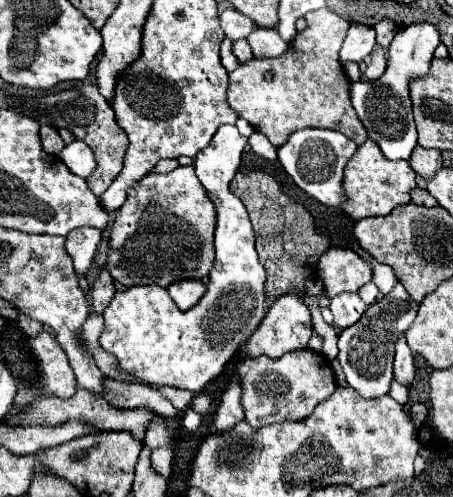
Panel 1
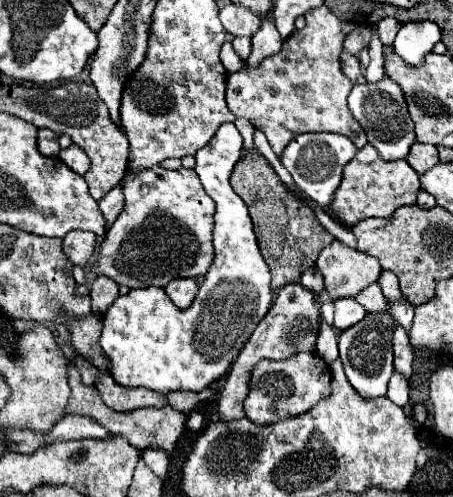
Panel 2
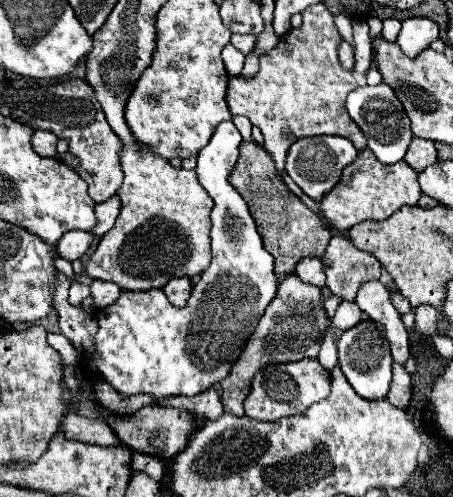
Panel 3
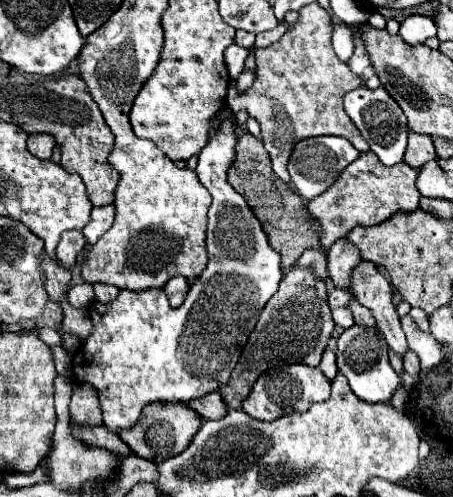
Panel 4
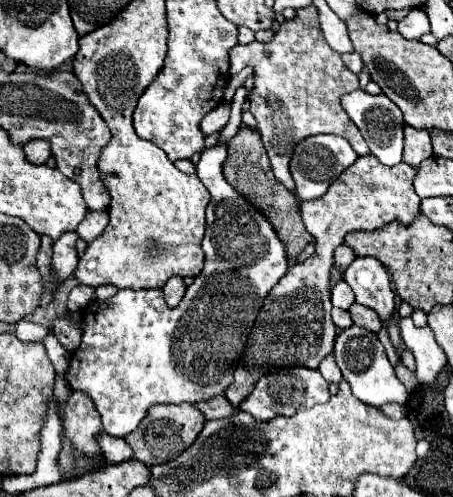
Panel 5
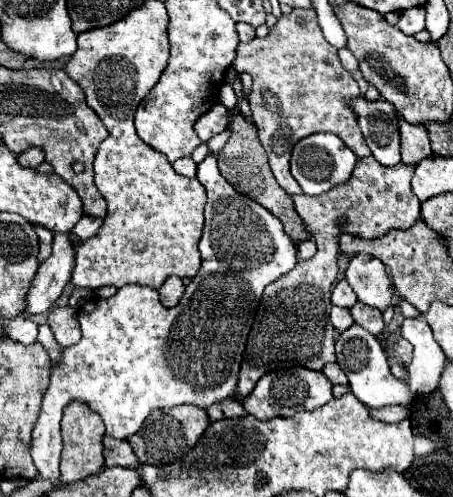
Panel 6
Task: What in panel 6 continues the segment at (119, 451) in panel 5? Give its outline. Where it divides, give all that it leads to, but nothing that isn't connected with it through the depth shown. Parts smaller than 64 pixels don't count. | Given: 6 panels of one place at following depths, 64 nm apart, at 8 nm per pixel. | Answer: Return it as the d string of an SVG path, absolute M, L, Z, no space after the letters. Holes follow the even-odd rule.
M106 436L104 438L104 460L106 466L122 466L122 468L138 468L140 462L126 440L116 440Z

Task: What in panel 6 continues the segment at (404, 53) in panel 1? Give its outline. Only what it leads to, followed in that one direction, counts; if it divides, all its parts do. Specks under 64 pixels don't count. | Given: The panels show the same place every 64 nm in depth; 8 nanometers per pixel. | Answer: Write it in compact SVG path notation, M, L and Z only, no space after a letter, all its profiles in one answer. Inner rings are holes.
M416 6L416 8L408 8L400 20L398 20L398 28L408 34L408 36L414 36L416 32L424 30L424 16L426 16L426 10L424 6ZM360 96L352 100L352 108L358 116L372 156L382 166L396 166L400 162L400 132L394 106L386 100L368 102L364 96Z

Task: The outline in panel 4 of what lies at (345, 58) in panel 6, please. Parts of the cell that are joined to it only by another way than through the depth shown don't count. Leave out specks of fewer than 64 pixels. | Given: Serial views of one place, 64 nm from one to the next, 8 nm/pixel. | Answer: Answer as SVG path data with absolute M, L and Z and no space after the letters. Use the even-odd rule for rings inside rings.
M356 44L356 50L354 50L352 58L348 60L348 66L350 66L350 70L352 70L354 74L358 74L358 76L364 72L364 68L368 68L368 66L370 66L368 52L366 52L364 44Z

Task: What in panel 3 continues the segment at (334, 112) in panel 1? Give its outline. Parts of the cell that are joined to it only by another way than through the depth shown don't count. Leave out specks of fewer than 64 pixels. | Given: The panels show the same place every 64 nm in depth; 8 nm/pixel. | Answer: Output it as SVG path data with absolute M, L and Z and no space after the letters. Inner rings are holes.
M320 2L302 12L302 26L286 32L278 46L260 56L260 70L254 78L244 80L232 76L228 82L228 108L230 112L244 114L252 124L262 130L264 148L270 152L276 170L282 174L288 148L304 136L340 134L348 138L356 150L366 148L366 138L346 112L346 96L358 82L354 74L338 62L340 34L334 16Z

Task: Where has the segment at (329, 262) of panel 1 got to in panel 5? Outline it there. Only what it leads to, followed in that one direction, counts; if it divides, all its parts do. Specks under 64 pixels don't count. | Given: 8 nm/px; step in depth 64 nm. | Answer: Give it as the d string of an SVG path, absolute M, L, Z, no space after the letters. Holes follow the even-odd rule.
M340 246L340 248L336 248L336 252L334 252L334 258L336 258L336 268L340 268L342 272L348 268L348 264L356 258L354 256L354 252L352 252L352 248L348 248L348 246Z

